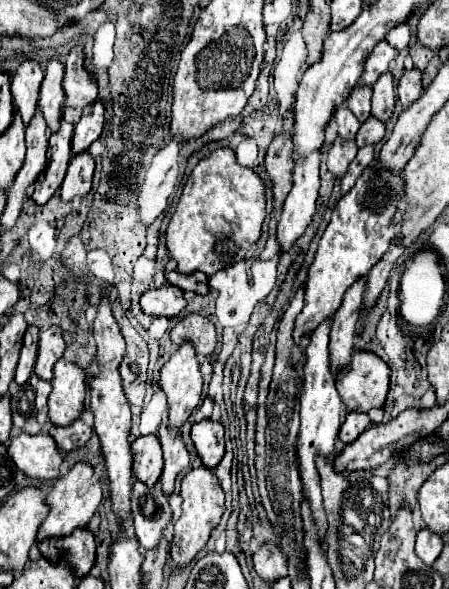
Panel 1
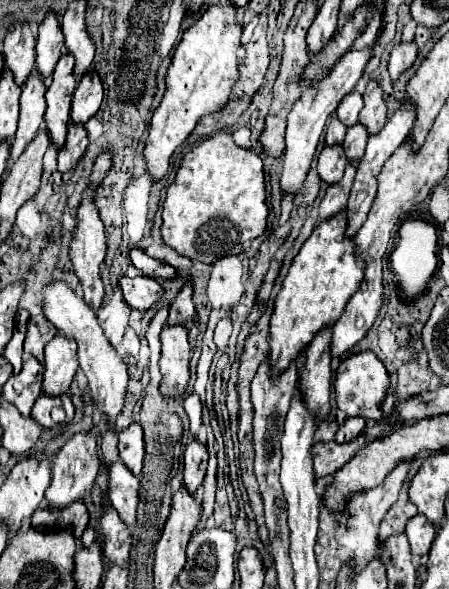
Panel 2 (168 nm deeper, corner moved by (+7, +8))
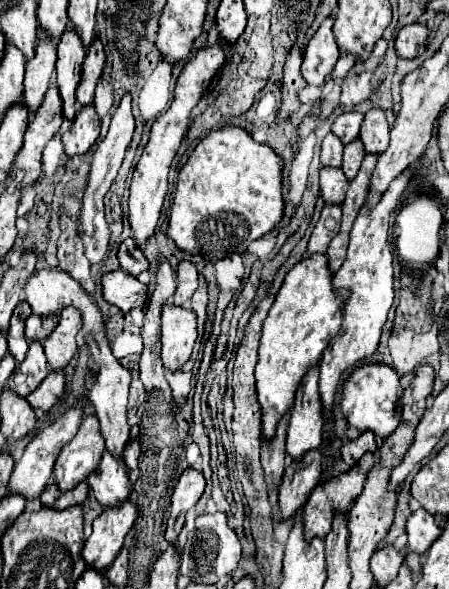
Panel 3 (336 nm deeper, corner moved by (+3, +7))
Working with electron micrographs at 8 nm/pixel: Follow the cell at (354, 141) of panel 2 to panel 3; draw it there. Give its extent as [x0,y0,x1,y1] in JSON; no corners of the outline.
[341,137,365,179]

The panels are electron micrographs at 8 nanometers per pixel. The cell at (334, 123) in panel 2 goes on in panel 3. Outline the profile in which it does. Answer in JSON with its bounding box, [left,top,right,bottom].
[321,133,343,167]

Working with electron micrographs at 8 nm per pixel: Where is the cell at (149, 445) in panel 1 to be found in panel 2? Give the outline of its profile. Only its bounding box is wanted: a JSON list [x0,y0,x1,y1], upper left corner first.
[119,422,145,476]

